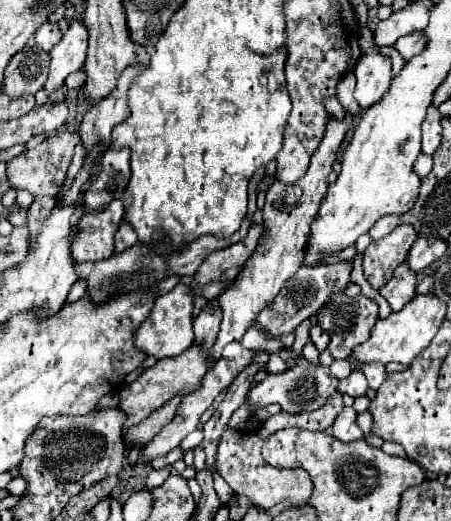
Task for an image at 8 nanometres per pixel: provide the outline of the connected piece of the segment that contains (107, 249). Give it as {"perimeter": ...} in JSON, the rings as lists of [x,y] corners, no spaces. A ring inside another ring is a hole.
{"perimeter":[[[114,199],[104,207],[104,211],[82,217],[82,231],[72,247],[72,255],[78,263],[102,261],[114,253],[114,233],[122,223],[122,213],[122,201]]]}

